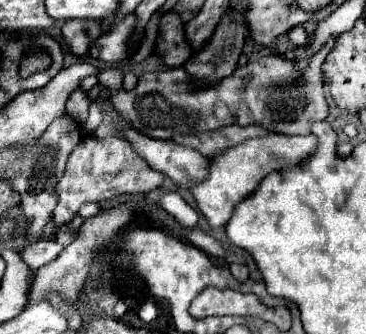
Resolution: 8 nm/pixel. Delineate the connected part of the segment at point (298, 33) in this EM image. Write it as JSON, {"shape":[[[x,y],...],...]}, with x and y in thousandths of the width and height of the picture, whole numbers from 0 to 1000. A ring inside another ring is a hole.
{"shape":[[[817,75],[817,81],[806,81],[806,87],[790,93],[790,123],[795,123],[801,135],[811,135],[811,141],[822,141],[822,135],[833,135],[833,129],[844,123],[844,105],[839,105],[839,93],[828,87],[828,75]]]}

